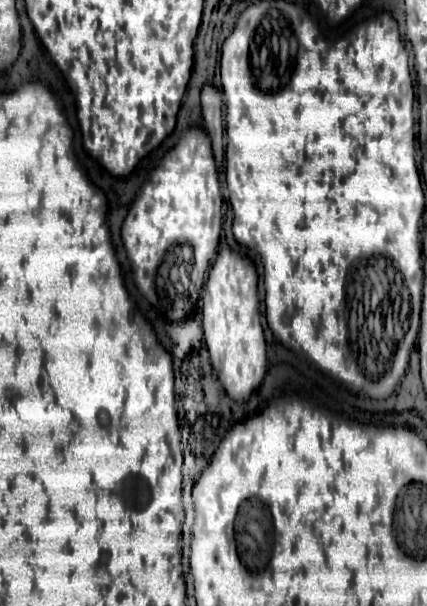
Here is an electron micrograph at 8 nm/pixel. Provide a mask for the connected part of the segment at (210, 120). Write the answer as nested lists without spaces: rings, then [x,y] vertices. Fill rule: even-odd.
[[[206,84],[202,90],[202,118],[204,130],[210,136],[216,164],[222,164],[224,158],[224,124],[222,124],[222,94],[212,84]]]

